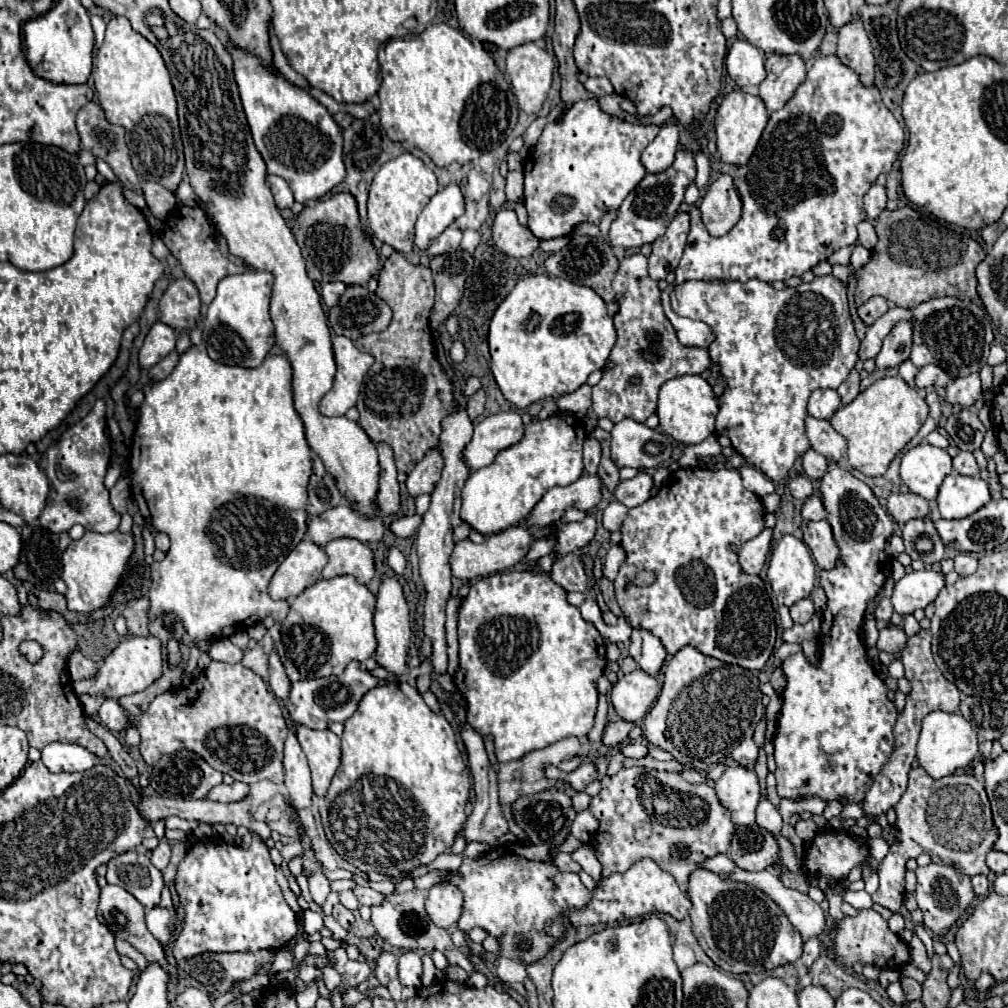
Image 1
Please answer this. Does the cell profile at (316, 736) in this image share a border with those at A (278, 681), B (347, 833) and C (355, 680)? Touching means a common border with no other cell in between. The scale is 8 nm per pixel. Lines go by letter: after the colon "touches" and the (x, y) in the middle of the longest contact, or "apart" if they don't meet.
A: apart
B: touches (336, 769)
C: touches (310, 727)

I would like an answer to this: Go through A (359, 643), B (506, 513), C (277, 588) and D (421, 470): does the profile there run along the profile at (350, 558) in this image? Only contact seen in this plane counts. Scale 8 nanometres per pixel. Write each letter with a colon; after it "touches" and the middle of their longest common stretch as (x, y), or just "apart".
A: touches (344, 575)
B: apart
C: touches (326, 563)
D: apart

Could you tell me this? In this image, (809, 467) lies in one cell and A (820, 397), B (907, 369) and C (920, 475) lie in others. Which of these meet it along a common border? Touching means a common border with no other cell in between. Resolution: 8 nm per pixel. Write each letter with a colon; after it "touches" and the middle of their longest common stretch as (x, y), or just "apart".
A: apart
B: apart
C: apart

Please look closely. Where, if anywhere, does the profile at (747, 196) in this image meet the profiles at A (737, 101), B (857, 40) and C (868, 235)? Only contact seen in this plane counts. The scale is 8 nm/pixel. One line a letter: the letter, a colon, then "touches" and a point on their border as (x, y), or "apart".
A: touches (757, 144)
B: touches (853, 69)
C: touches (857, 226)

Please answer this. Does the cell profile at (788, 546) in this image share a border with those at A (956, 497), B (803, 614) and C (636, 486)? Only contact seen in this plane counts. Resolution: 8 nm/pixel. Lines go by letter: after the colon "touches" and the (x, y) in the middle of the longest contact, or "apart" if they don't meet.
A: apart
B: touches (799, 599)
C: apart

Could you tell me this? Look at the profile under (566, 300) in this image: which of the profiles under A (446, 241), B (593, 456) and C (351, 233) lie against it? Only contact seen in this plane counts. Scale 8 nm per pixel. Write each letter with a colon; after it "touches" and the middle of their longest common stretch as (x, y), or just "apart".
A: apart
B: apart
C: apart

